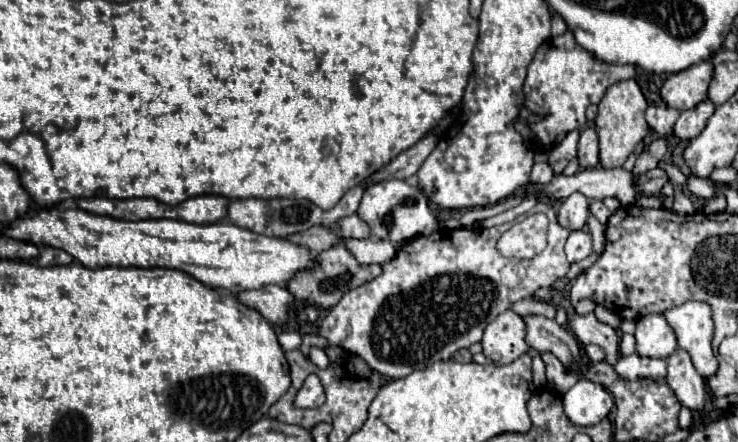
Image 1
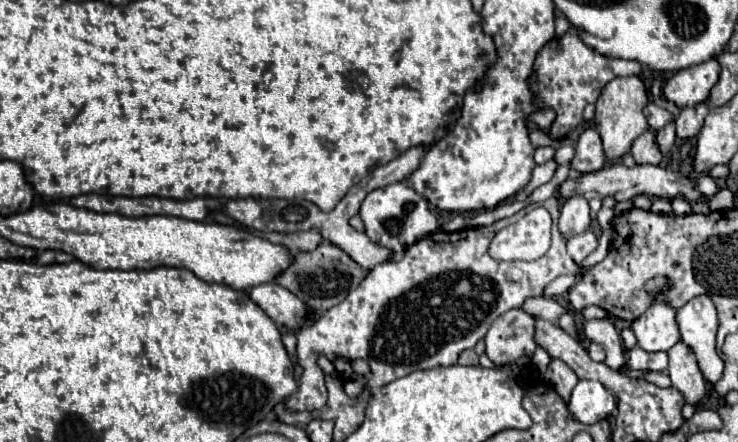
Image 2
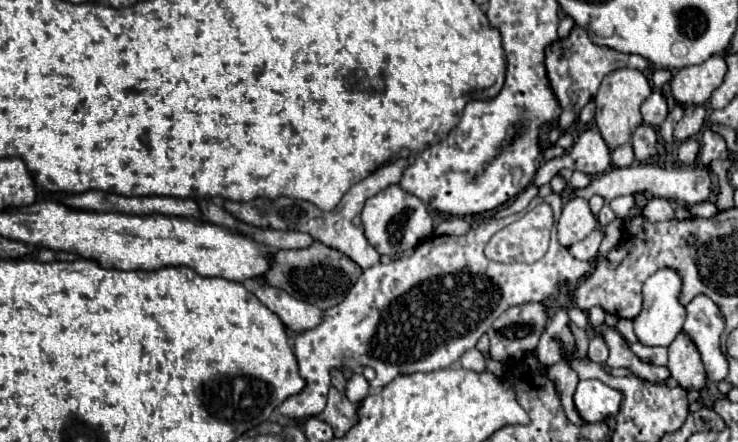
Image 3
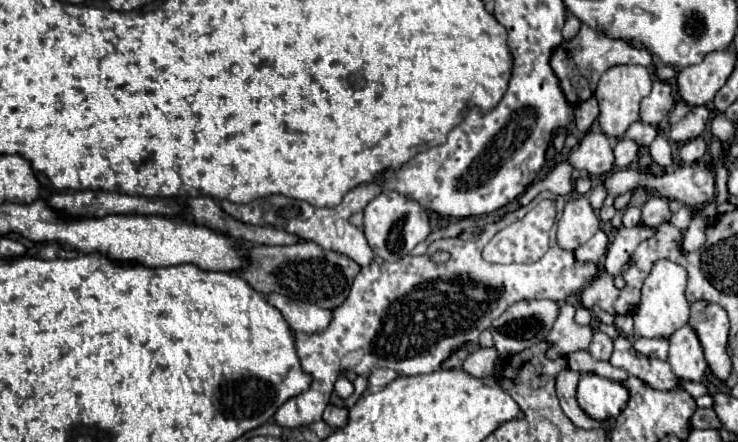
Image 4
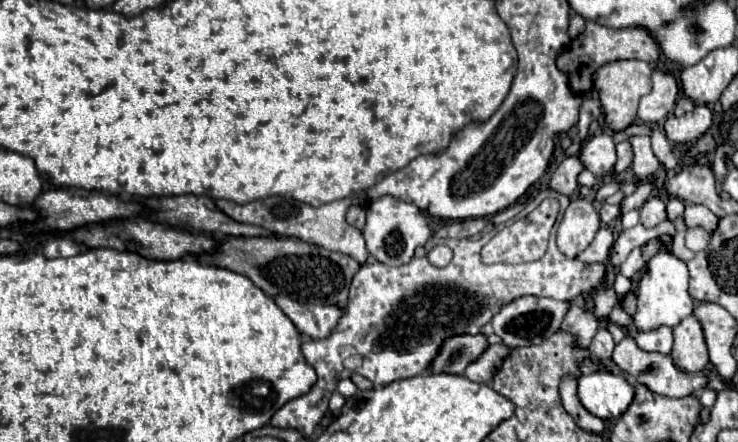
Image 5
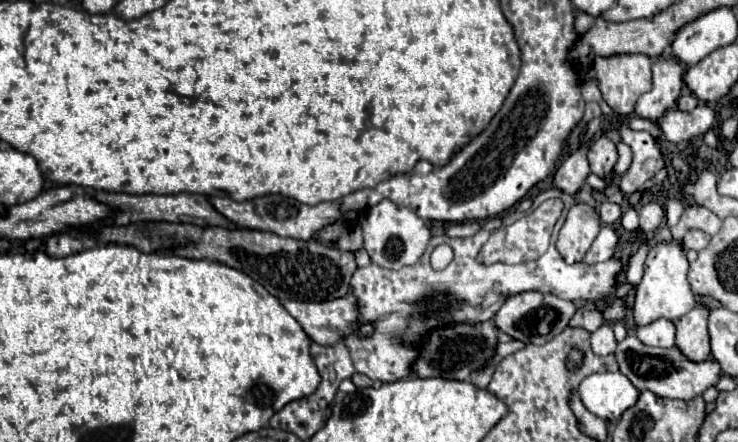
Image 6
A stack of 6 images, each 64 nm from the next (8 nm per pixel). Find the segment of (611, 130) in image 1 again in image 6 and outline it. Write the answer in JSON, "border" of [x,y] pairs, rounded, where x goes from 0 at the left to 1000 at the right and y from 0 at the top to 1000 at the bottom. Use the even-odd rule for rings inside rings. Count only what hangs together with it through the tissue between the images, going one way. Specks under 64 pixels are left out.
{"border":[[[843,122],[843,127],[827,127],[827,131],[808,131],[805,140],[805,186],[810,190],[818,231],[837,258],[843,271],[851,271],[859,258],[862,226],[883,199],[883,163],[881,163],[881,131],[870,122]]]}

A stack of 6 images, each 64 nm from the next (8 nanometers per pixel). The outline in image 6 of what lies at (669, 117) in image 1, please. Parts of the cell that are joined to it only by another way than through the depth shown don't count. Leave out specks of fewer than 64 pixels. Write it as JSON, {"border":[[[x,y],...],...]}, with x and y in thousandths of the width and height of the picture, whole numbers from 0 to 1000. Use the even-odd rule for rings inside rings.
{"border":[[[892,136],[883,145],[883,204],[870,213],[862,235],[862,262],[875,271],[892,271],[900,253],[916,244],[916,226],[924,204],[927,158],[916,136]]]}

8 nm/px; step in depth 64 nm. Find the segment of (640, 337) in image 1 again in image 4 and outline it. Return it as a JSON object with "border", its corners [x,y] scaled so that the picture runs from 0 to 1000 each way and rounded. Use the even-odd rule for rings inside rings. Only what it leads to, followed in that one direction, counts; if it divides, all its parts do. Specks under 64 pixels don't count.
{"border":[[[892,588],[881,615],[881,624],[873,633],[870,647],[870,683],[864,692],[864,706],[859,710],[859,760],[873,765],[908,765],[916,742],[924,742],[932,729],[935,710],[935,683],[930,679],[930,611],[908,588]]]}

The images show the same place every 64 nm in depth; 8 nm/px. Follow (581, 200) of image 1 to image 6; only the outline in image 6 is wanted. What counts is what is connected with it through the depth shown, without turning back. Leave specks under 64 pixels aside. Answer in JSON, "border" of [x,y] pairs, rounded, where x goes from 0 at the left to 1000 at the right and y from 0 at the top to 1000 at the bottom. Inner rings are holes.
{"border":[[[783,457],[770,475],[767,502],[759,516],[753,561],[770,597],[786,593],[805,538],[813,525],[813,484],[808,471]]]}

